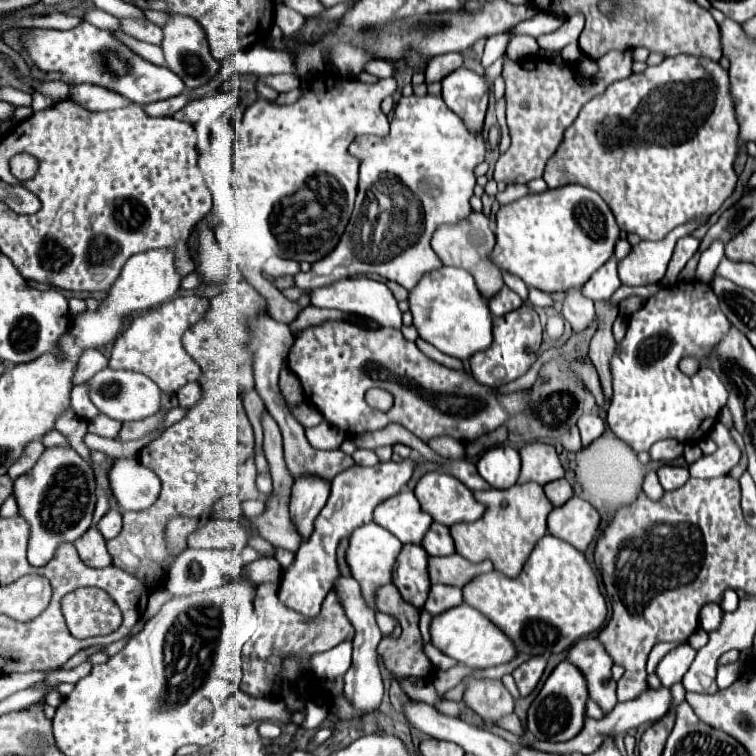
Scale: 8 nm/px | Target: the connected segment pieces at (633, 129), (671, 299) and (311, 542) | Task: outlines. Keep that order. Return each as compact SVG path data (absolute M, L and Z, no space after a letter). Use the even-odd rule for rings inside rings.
M682 54L680 58L666 58L658 66L648 66L640 74L632 74L624 80L616 80L598 98L592 98L580 110L574 124L564 132L564 140L562 140L560 148L546 164L544 180L546 180L548 188L558 188L564 184L580 184L584 188L598 192L602 196L602 200L608 204L608 208L612 210L620 230L636 232L642 240L662 240L670 230L674 230L676 226L680 226L692 218L706 222L724 204L724 200L736 188L736 180L738 180L738 176L734 172L736 158L738 158L738 126L736 126L734 106L732 106L732 98L730 98L730 90L728 90L728 72L718 62L708 62L706 58L688 58Z
M686 282L670 288L660 288L652 298L648 298L646 304L630 316L626 336L616 346L616 352L610 360L614 380L614 396L608 406L606 418L610 430L636 452L650 450L654 442L664 438L674 438L678 442L698 442L700 438L704 438L716 424L716 416L728 400L728 390L724 388L716 372L708 366L708 358L720 344L720 340L728 334L730 326L732 324L728 322L728 318L720 312L712 286L706 282ZM686 356L692 356L702 364L694 376L686 376L678 368L678 362Z
M406 458L402 462L392 462L392 460L378 462L376 466L370 466L370 468L354 464L348 470L342 470L332 480L330 498L314 522L312 536L296 552L296 560L290 566L290 570L284 570L282 584L278 590L278 598L284 606L288 606L308 618L314 618L320 612L322 600L334 588L336 578L340 576L338 564L336 564L338 542L342 538L348 538L352 534L352 530L356 530L358 526L372 522L374 508L380 502L396 496L410 480L414 468L416 468L416 462L412 458Z

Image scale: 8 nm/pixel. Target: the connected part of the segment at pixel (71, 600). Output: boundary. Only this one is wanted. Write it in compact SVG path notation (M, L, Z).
M80 588L62 600L62 612L74 638L90 638L110 634L122 624L116 602L98 588Z

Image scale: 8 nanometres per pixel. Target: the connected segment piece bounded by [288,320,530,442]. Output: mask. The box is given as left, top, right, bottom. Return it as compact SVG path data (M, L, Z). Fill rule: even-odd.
M324 320L318 326L308 326L300 330L294 338L294 344L288 352L288 368L300 378L306 398L326 416L328 424L336 426L342 432L348 434L364 434L382 430L392 422L402 424L406 430L416 434L422 442L428 442L438 436L450 436L460 442L472 442L482 434L488 434L508 422L508 418L520 414L526 410L530 402L530 390L510 392L502 394L494 388L488 388L484 384L478 384L468 370L452 370L446 368L428 356L424 356L414 342L404 340L400 330L384 330L378 328L374 332L362 330L356 324L350 324L346 320ZM370 388L384 388L394 396L394 406L388 412L374 410L366 404L364 394Z

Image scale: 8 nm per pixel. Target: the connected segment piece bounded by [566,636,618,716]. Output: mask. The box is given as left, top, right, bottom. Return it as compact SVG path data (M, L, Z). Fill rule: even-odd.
M592 636L578 640L566 654L566 660L574 664L586 680L590 698L602 708L604 716L616 706L616 682L612 678L612 658L602 650L600 642Z

